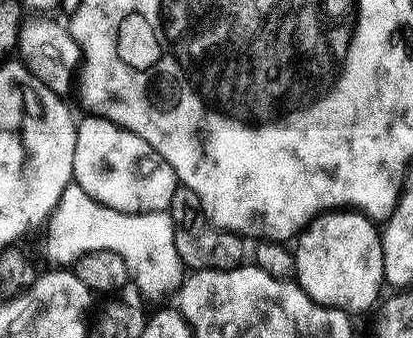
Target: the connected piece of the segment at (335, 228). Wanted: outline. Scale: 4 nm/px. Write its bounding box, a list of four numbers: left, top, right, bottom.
[292,209,385,317]

